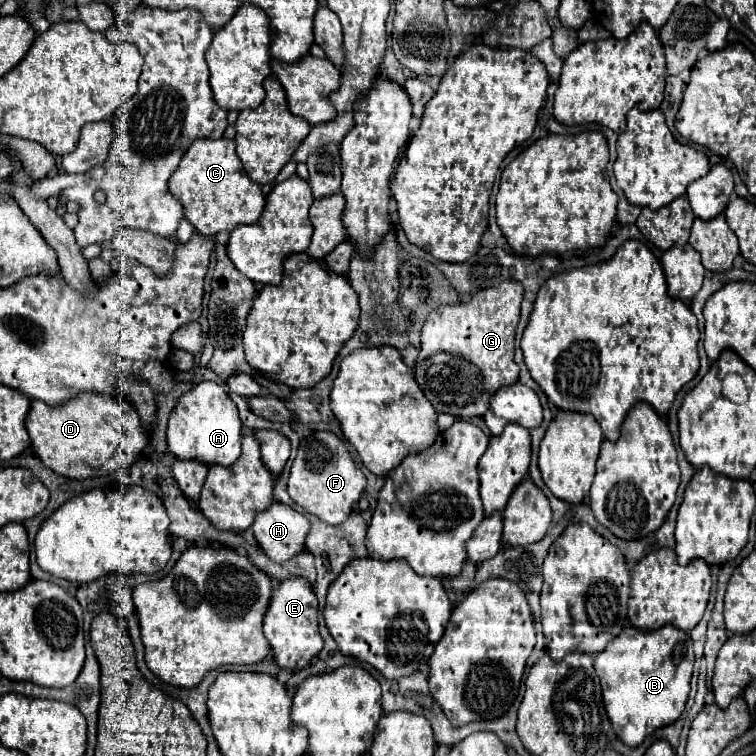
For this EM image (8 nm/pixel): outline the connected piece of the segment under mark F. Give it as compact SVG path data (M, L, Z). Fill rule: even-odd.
M313 432L301 440L297 458L291 466L287 490L291 500L305 512L317 516L325 524L341 524L353 512L353 506L365 492L365 486L365 474L355 466L347 446L333 432Z

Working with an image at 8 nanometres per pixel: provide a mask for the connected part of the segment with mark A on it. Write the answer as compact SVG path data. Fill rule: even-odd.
M199 382L197 386L191 386L187 392L181 394L177 400L167 426L167 448L175 454L175 458L181 460L199 460L205 464L221 464L231 466L239 454L241 454L241 420L237 418L237 406L233 406L233 400L225 394L225 390L217 382Z

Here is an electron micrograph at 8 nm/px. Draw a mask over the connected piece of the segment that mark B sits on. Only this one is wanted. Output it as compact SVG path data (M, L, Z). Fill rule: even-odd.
M671 624L657 630L629 626L595 656L595 672L601 678L603 704L615 734L627 746L639 746L653 730L673 724L687 702L693 674L693 642L689 634Z

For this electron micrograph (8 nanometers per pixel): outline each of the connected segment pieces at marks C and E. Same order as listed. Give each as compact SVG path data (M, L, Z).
M201 138L189 146L179 168L169 178L169 192L181 202L185 218L203 236L215 236L221 230L231 232L241 224L255 224L265 208L261 186L243 174L243 164L235 152L235 142L227 138Z
M287 578L273 588L273 596L263 618L263 632L271 644L273 660L281 668L293 672L301 670L309 666L313 656L319 654L319 650L323 648L323 640L317 626L317 598L305 578Z

